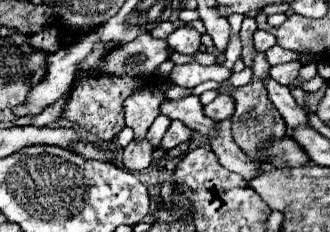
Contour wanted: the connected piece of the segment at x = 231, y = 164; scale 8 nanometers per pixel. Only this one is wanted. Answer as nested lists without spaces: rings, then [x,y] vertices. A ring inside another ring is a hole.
[[[227,118],[227,120],[217,124],[217,134],[209,142],[211,142],[211,148],[217,154],[219,162],[227,170],[239,174],[245,182],[253,180],[255,176],[259,176],[259,172],[263,172],[263,164],[259,160],[251,160],[249,156],[245,156],[241,152],[241,148],[233,142],[233,136],[231,136],[231,118]]]

